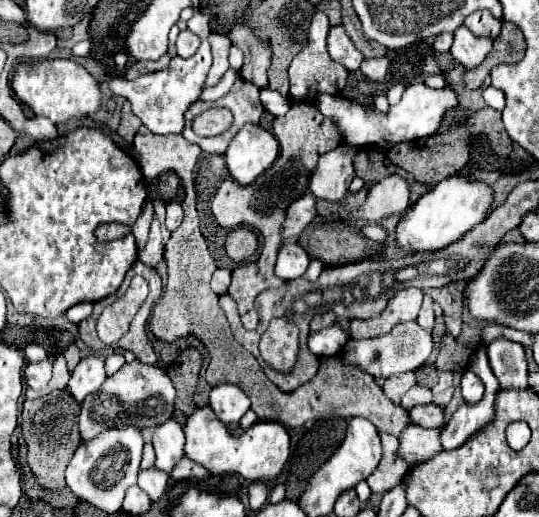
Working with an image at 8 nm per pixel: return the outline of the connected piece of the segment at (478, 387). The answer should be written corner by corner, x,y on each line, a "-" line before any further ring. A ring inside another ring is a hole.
464,371
462,381
460,381
460,389
462,389
462,397
464,397
464,401
468,405
478,403
482,399
482,395
484,395
484,383
472,371

